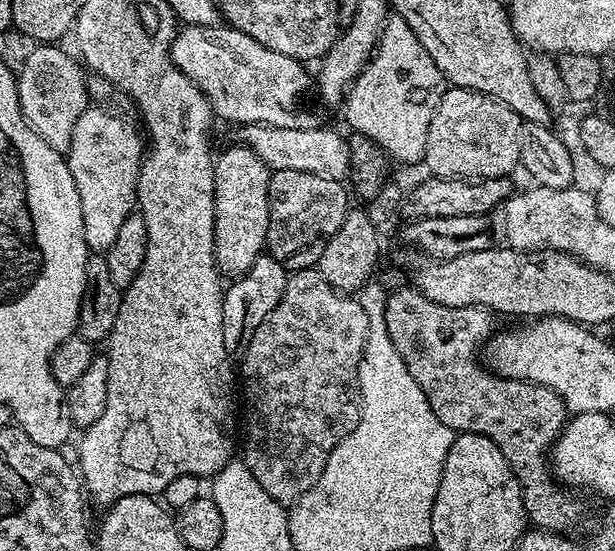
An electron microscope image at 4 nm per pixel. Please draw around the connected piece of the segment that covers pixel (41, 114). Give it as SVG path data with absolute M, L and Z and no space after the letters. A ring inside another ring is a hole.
M36 45L24 59L16 75L16 88L24 119L55 151L67 152L78 117L90 106L85 72L60 45ZM80 69L82 72L80 72Z

